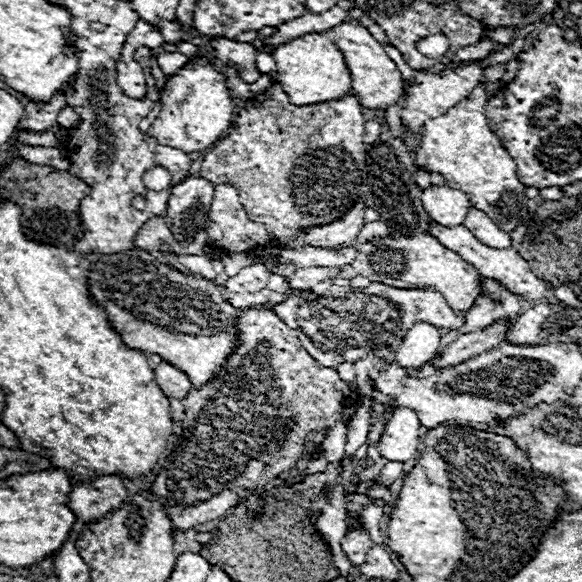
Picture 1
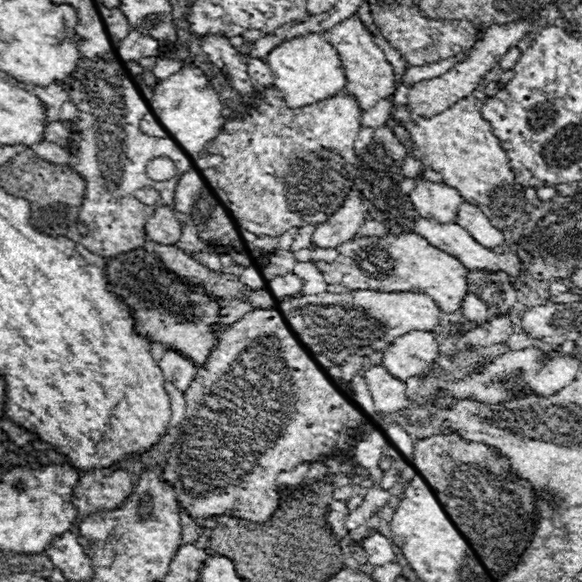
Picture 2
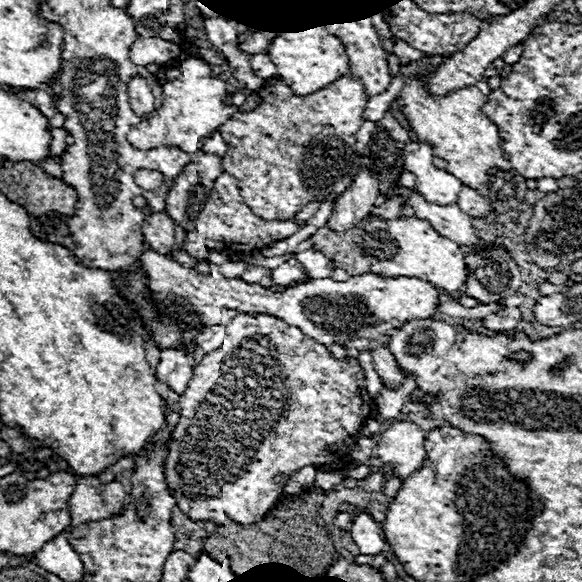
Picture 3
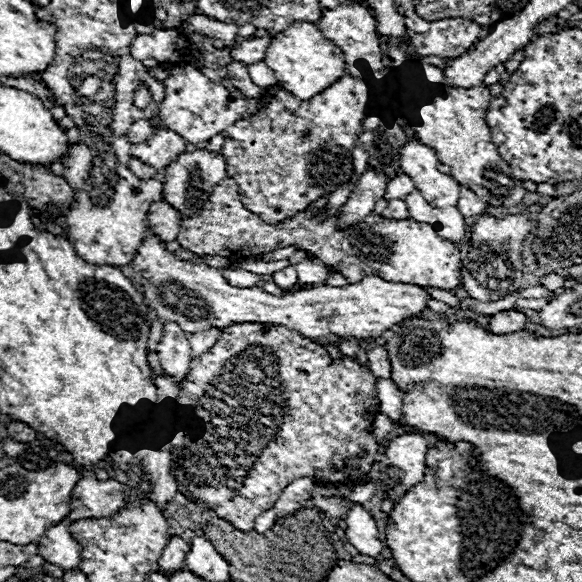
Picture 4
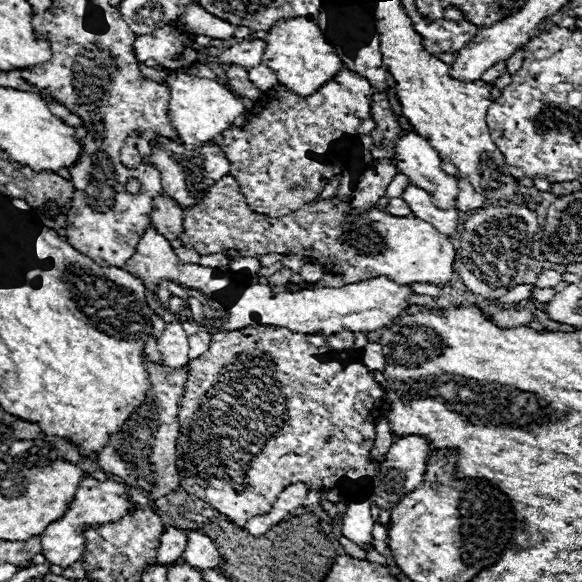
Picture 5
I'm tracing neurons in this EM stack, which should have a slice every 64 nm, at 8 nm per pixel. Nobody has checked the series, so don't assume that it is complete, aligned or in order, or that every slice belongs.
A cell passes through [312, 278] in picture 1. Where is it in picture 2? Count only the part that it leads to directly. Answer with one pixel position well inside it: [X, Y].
[288, 285]

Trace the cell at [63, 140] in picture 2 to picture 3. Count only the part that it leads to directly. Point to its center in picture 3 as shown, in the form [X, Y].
[59, 135]

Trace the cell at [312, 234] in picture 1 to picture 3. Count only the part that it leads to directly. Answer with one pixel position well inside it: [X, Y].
[356, 204]

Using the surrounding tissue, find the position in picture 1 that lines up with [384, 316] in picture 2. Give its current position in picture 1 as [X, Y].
[393, 309]

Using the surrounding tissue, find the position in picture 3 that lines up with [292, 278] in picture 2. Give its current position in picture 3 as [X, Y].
[302, 265]

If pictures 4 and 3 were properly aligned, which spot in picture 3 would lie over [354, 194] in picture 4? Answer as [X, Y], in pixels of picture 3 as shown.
[354, 188]

